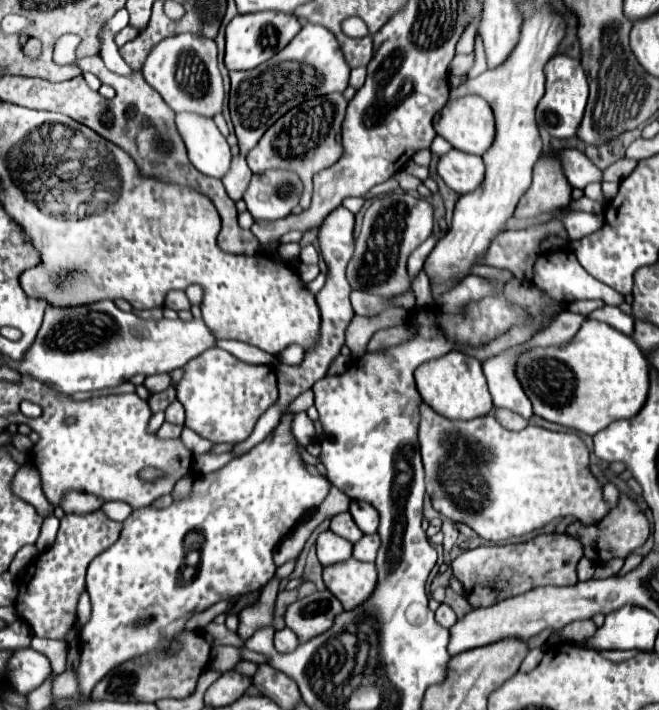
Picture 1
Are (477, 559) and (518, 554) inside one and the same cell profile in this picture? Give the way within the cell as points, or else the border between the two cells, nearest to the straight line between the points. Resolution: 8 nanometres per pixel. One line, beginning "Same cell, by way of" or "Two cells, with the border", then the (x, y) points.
Same cell, by way of (483, 571)

